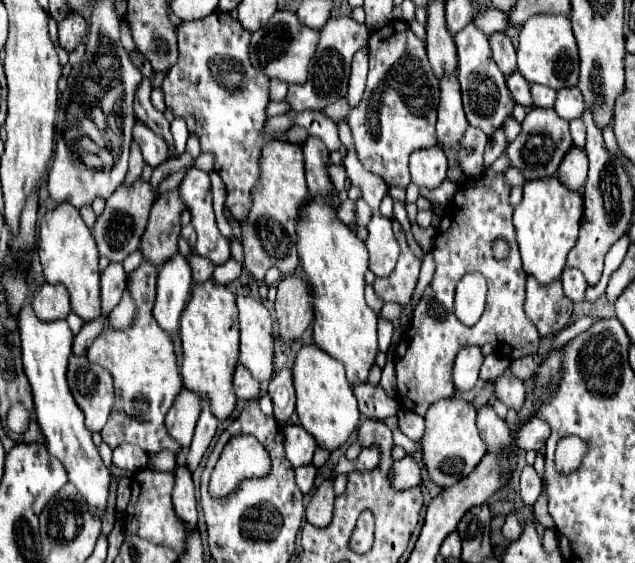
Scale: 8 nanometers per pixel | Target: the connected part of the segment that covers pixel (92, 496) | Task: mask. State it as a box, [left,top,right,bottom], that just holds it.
[18,303,110,517]

